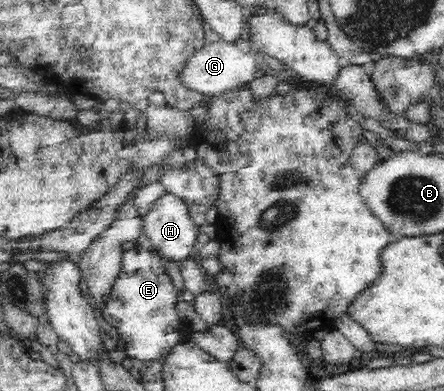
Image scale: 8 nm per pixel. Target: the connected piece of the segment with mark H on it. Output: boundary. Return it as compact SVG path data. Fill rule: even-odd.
M167 192L149 208L144 215L144 223L143 240L148 242L153 250L164 256L166 261L185 261L192 258L193 248L197 242L198 227L192 221L185 199Z

